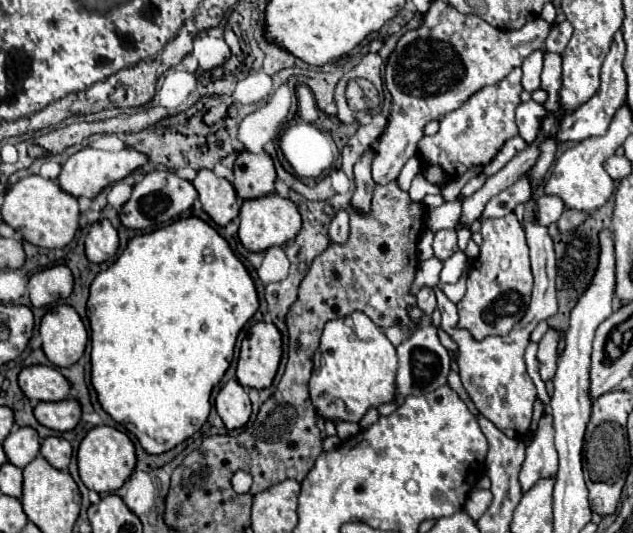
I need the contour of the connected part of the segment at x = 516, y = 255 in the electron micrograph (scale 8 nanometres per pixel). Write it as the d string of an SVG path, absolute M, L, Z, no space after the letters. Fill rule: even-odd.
M508 213L500 219L482 221L482 255L472 263L472 271L468 275L468 289L464 299L458 303L460 309L460 327L468 329L474 339L484 339L488 335L506 335L514 323L518 323L532 295L532 271L530 257L526 245L526 233L516 217L516 213Z

